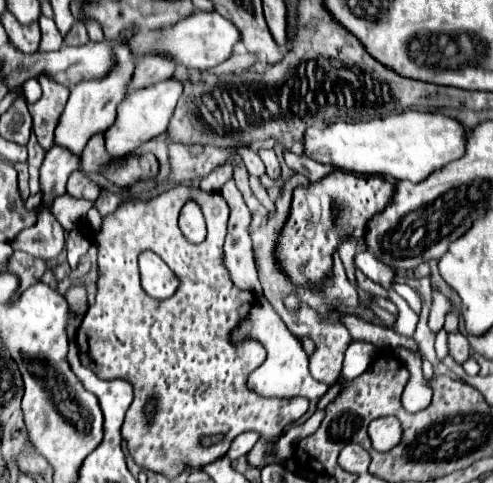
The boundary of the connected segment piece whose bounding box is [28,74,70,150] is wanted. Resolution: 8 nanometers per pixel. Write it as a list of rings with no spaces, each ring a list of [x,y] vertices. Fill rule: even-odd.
[[[40,74],[38,82],[42,86],[42,98],[34,104],[29,104],[28,110],[39,144],[43,149],[50,150],[54,146],[54,130],[70,96],[70,90],[66,86],[60,86],[46,74]]]

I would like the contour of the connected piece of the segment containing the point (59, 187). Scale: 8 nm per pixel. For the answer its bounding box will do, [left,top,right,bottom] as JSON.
[40,146,78,204]

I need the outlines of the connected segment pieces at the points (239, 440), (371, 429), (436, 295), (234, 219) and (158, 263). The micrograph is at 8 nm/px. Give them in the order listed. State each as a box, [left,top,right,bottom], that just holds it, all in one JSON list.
[[228,432,258,460],[368,418,402,452],[430,290,454,332],[222,180,262,297],[138,250,180,300]]

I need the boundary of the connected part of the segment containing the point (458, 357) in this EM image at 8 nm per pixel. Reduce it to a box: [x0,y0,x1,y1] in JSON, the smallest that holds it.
[448,333,470,365]

